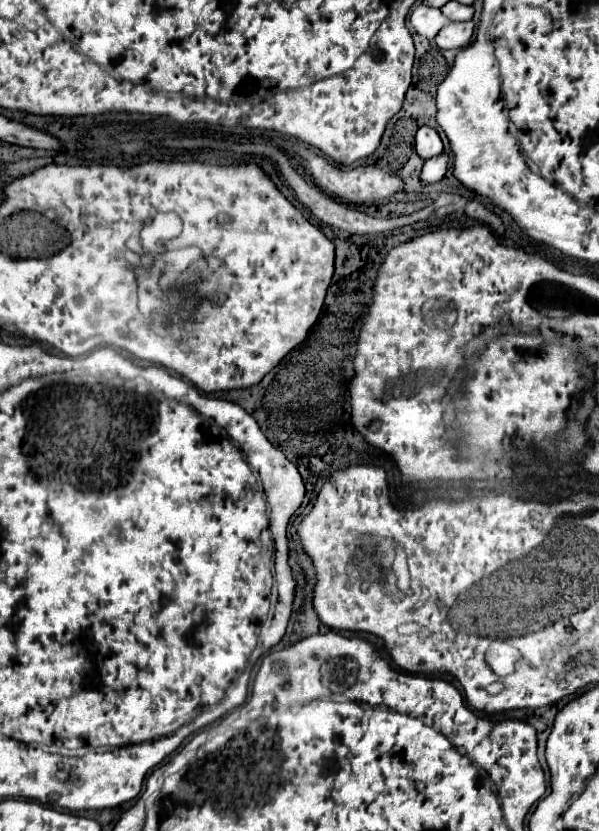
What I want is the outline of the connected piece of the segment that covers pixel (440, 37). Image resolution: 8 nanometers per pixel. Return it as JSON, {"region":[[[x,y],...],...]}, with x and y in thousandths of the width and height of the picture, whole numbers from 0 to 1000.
{"region":[[[778,25],[778,28],[748,28],[745,32],[738,32],[738,37],[728,42],[728,54],[735,59],[768,59],[778,57],[785,52],[791,42],[791,28]]]}

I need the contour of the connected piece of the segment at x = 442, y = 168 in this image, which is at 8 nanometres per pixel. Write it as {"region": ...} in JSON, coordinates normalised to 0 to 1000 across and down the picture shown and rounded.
{"region":[[[735,184],[735,187],[725,187],[721,191],[711,191],[701,215],[705,220],[728,220],[745,211],[745,206],[748,206],[748,187]]]}

